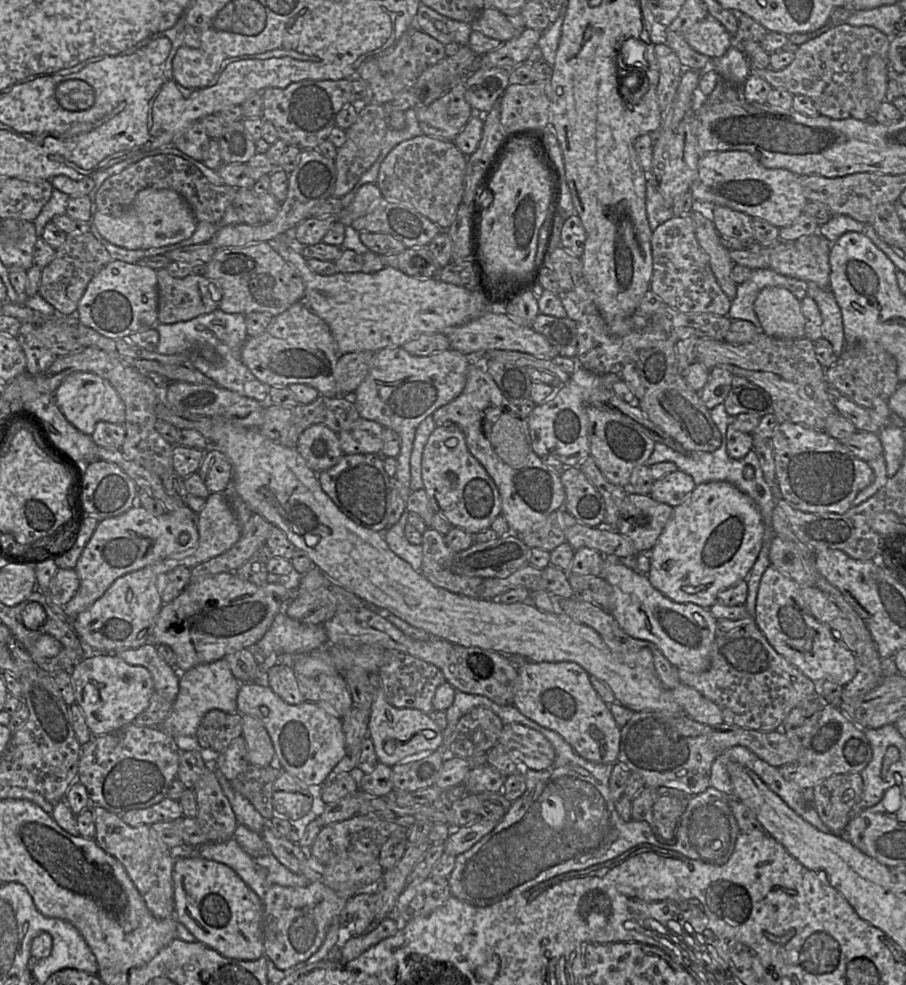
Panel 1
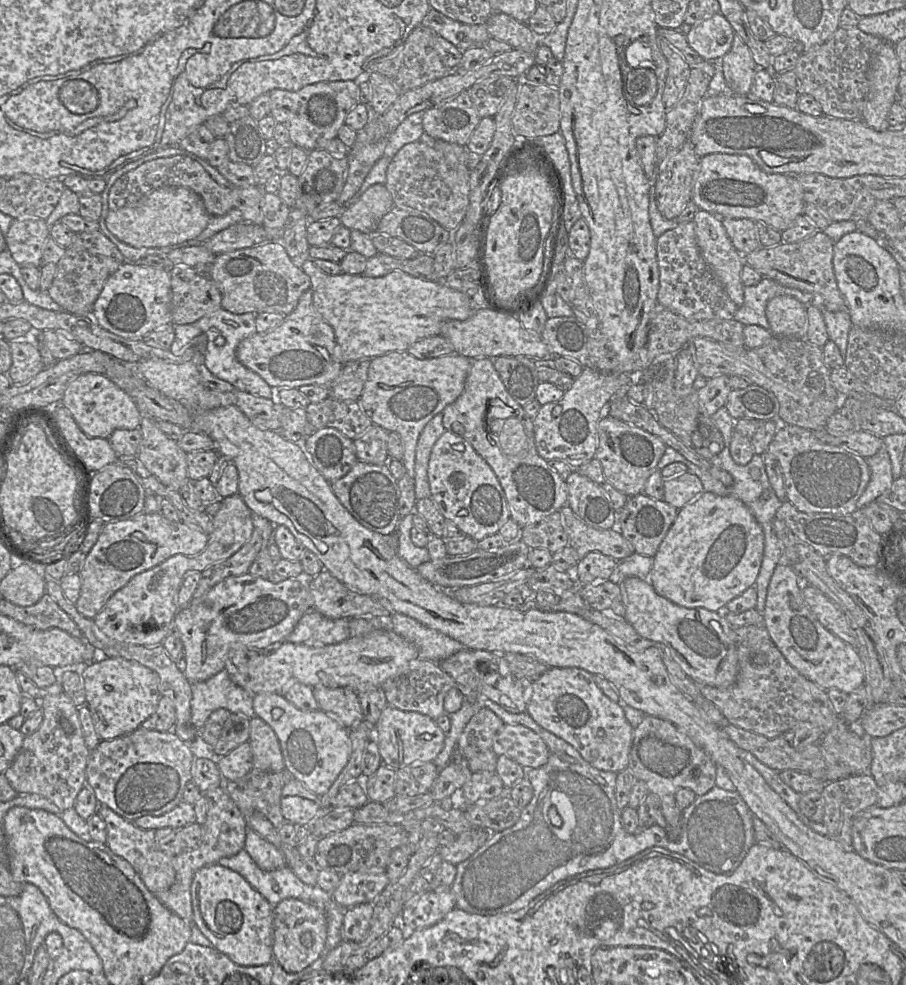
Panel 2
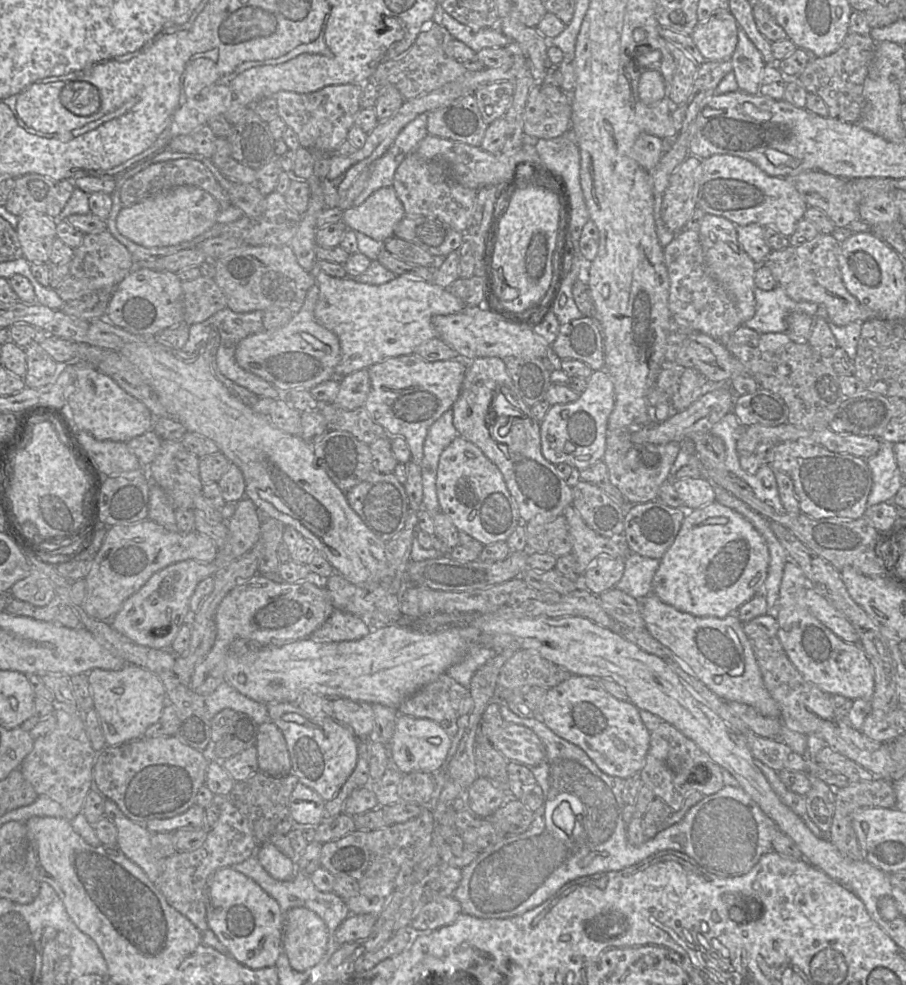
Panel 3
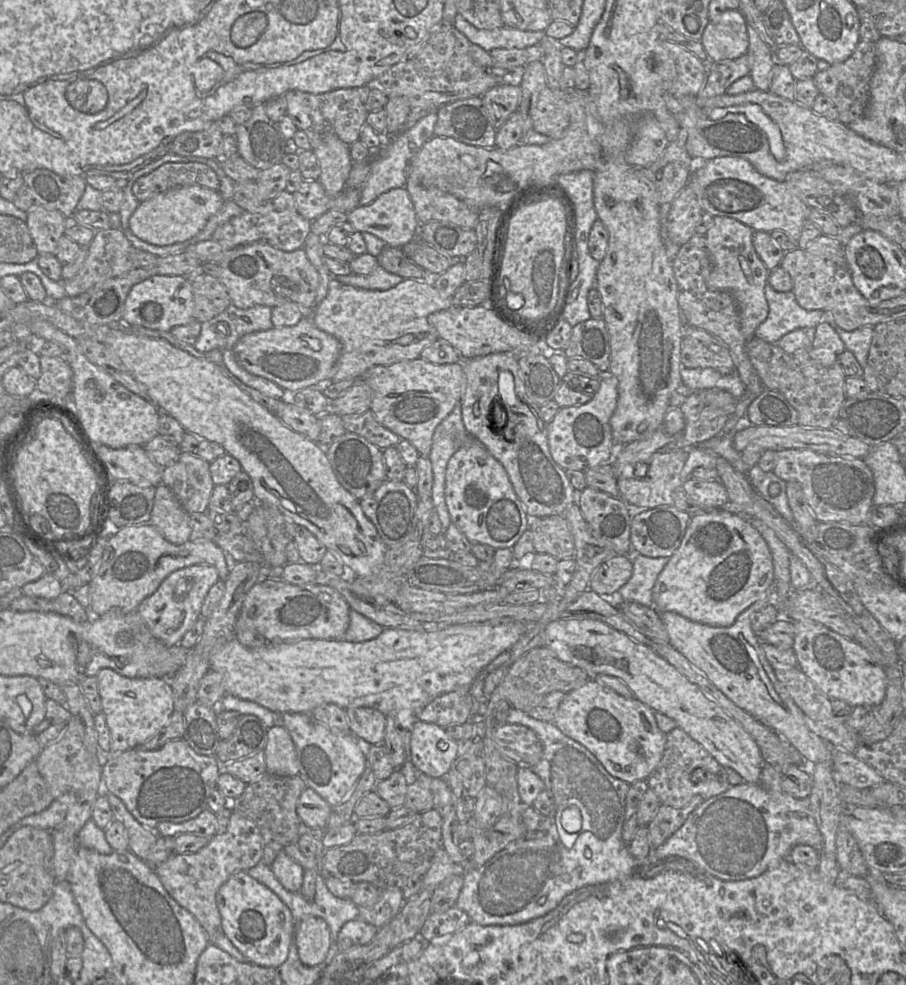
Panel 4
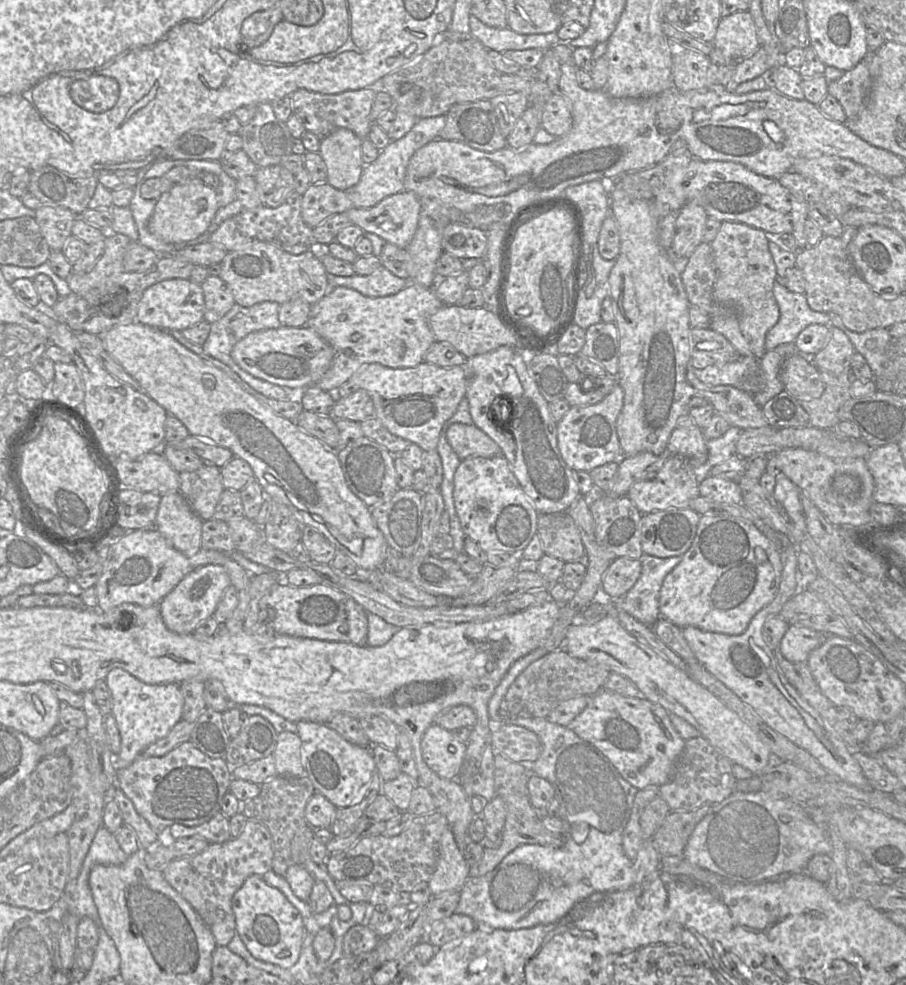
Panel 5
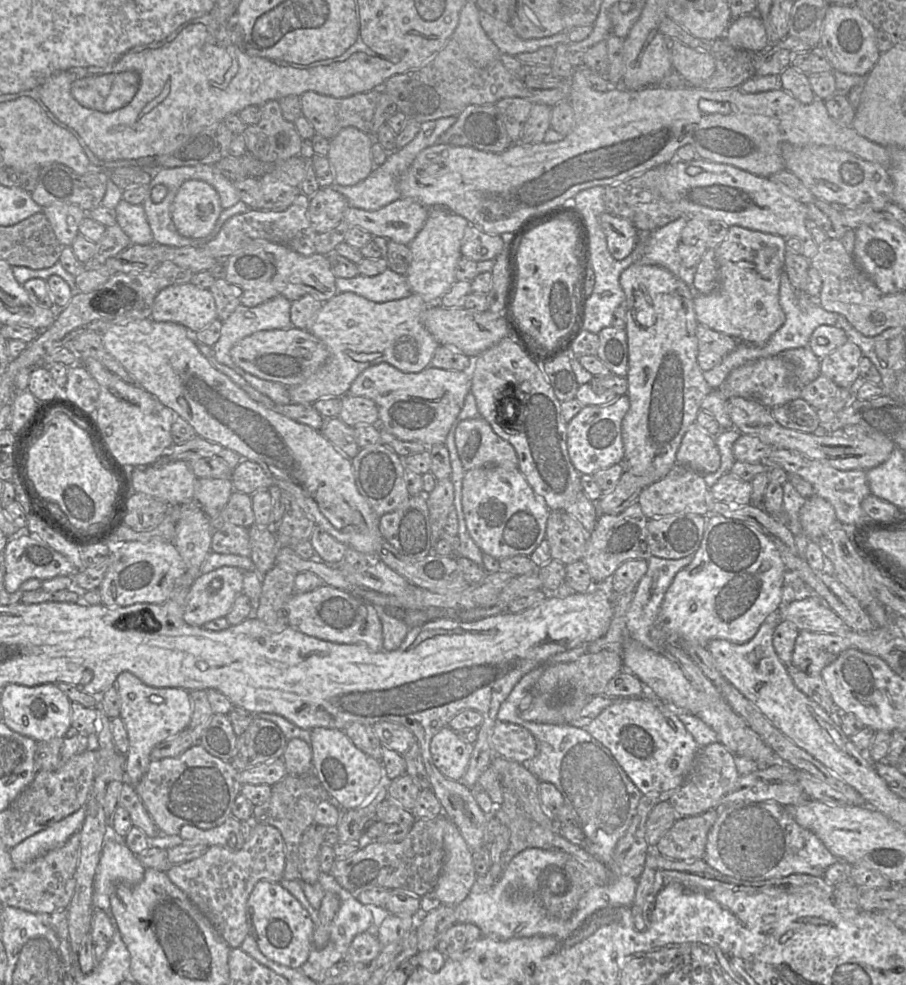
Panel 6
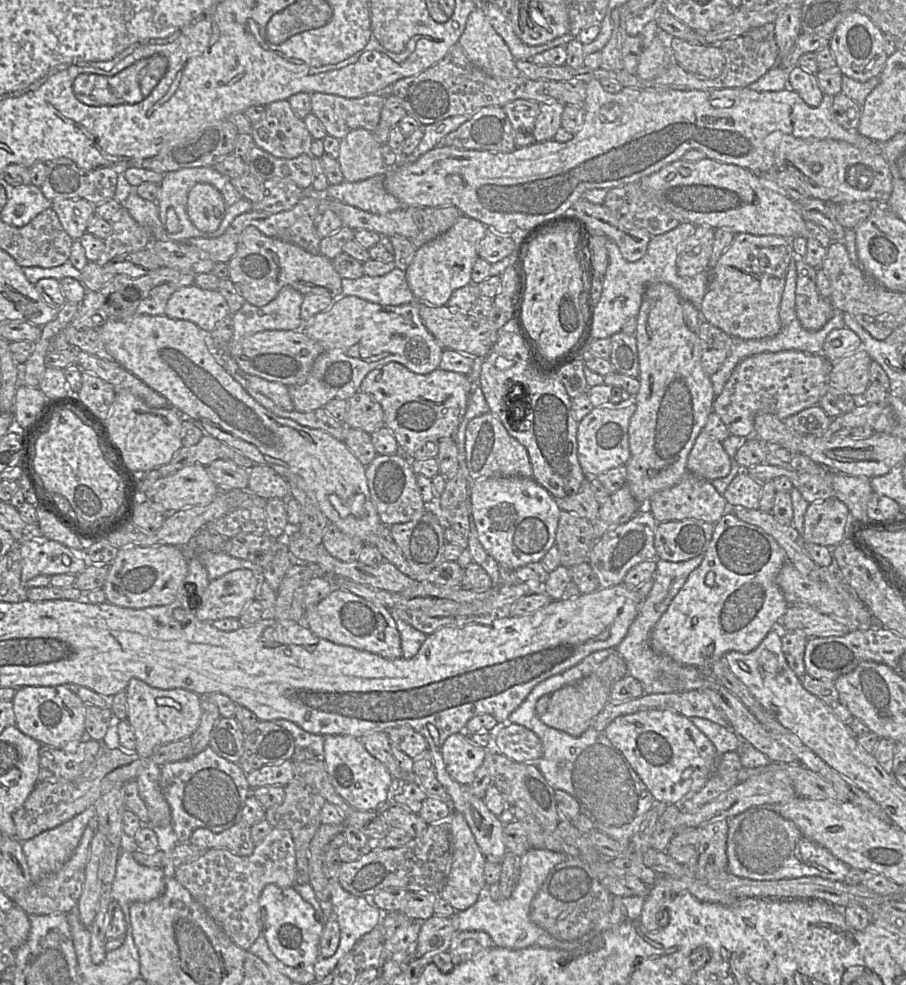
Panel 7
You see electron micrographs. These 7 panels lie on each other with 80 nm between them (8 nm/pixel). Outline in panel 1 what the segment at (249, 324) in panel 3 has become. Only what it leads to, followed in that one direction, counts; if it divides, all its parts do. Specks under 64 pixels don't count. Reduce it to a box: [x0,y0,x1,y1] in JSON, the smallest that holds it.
[155,308,269,403]

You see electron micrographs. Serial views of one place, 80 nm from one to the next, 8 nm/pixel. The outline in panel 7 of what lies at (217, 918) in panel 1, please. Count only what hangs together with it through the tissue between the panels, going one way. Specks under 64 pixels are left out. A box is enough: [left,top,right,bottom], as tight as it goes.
[259,884,325,967]

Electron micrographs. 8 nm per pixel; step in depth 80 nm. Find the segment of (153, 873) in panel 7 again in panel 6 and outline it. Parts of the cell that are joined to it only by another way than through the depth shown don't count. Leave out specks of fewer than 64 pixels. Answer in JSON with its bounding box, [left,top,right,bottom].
[93,835,146,913]

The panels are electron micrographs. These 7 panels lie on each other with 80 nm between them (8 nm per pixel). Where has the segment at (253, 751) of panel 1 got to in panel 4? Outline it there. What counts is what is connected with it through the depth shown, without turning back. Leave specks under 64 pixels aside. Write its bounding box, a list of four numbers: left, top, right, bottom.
[263,727,299,777]

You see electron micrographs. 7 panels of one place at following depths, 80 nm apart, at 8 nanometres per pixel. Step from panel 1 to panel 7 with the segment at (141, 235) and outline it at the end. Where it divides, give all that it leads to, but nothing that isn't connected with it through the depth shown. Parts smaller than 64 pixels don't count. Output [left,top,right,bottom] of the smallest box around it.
[186,183,226,232]

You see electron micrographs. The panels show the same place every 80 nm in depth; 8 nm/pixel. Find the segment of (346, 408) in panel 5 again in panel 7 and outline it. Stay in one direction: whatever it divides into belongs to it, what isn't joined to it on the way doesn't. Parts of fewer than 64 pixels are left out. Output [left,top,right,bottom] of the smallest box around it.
[344,391,385,434]

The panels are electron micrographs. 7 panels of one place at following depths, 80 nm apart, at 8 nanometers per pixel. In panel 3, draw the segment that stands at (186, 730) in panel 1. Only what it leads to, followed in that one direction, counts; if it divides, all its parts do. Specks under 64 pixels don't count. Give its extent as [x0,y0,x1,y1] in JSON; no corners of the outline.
[204,681,270,724]

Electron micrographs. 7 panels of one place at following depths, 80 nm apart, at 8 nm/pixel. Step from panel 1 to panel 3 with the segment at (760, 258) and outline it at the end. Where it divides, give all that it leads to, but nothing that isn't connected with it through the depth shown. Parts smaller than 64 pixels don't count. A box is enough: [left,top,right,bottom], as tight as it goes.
[762,233,876,326]

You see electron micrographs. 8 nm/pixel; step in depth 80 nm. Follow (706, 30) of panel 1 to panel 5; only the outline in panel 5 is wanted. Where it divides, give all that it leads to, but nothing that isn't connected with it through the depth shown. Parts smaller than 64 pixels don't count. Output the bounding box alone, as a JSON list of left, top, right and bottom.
[711,11,760,61]

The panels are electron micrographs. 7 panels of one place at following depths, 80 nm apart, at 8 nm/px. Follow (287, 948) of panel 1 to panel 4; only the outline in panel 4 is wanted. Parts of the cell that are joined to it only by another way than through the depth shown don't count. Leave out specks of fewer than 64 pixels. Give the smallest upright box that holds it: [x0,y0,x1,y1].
[293,916,331,966]

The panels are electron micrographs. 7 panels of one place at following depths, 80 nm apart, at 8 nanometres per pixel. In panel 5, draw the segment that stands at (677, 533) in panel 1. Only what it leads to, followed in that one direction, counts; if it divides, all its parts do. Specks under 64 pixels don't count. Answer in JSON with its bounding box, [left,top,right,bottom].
[658,516,782,635]

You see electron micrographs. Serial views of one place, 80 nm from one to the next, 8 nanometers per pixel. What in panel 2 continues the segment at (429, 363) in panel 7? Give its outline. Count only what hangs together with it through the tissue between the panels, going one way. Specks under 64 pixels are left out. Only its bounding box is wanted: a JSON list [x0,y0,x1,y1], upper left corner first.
[301,259,478,364]

